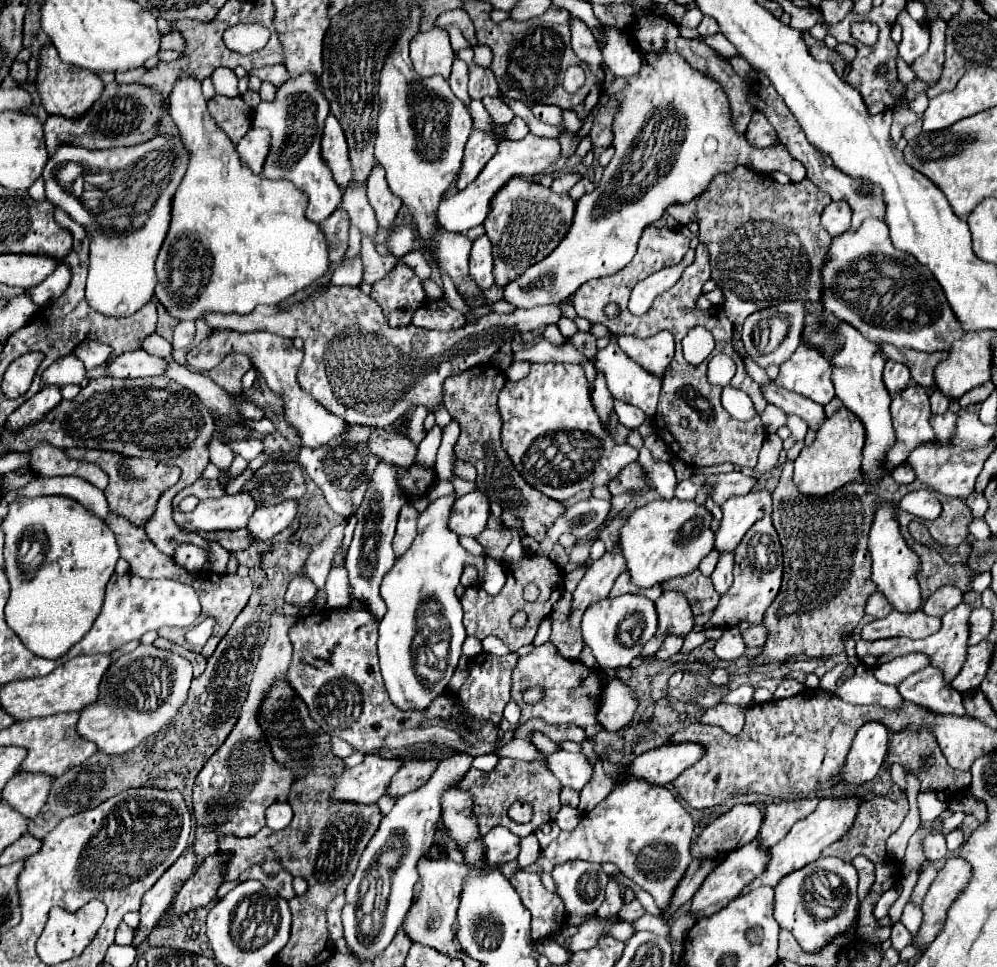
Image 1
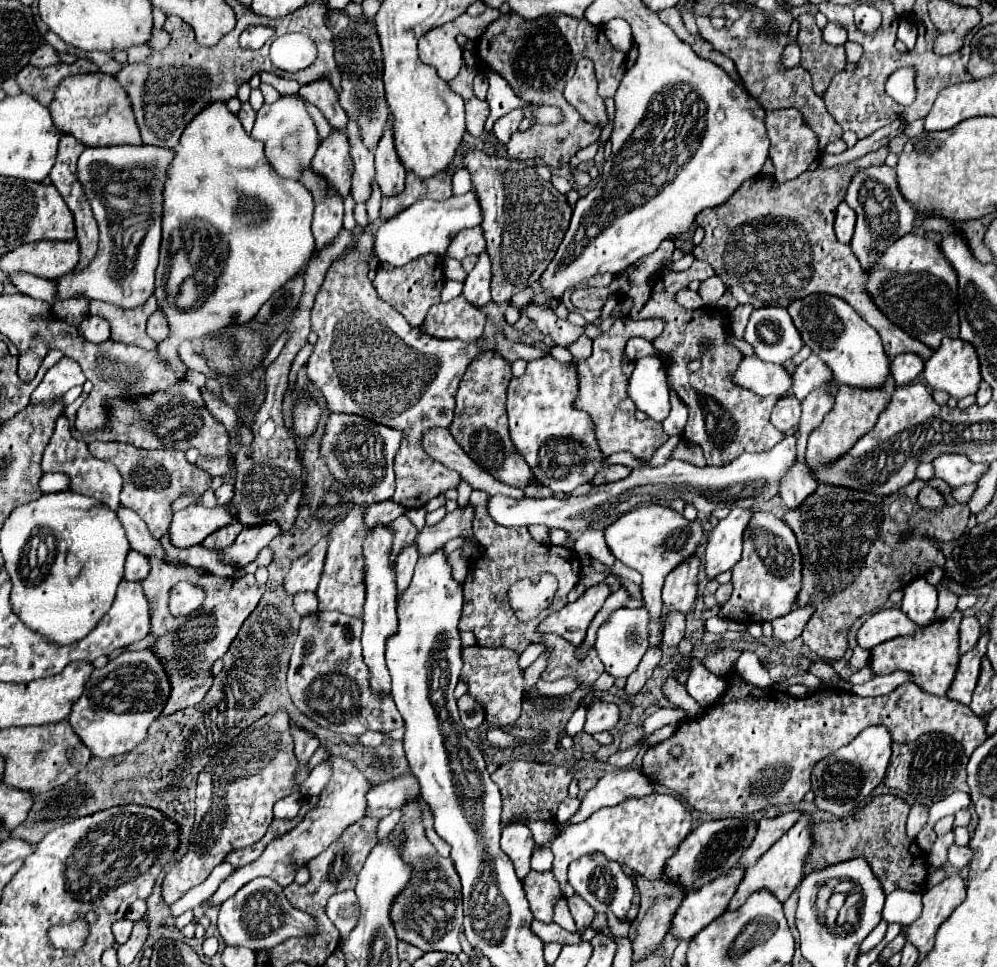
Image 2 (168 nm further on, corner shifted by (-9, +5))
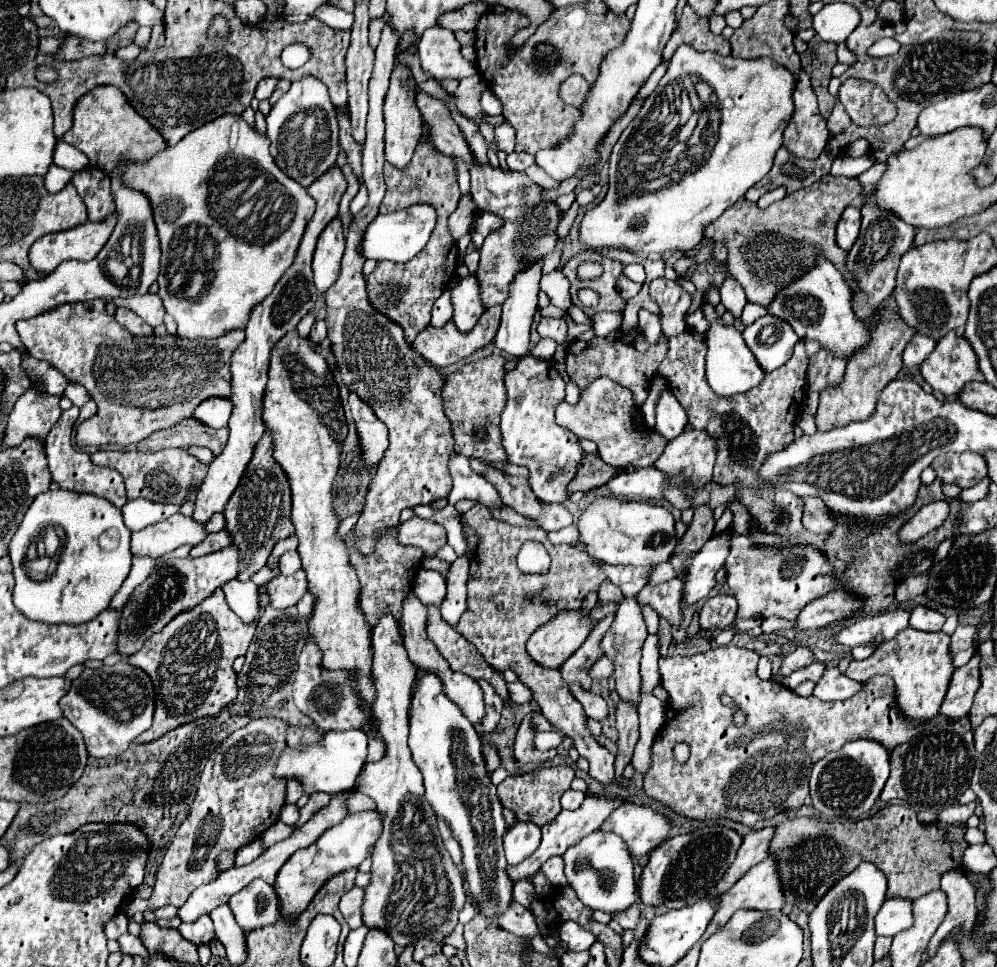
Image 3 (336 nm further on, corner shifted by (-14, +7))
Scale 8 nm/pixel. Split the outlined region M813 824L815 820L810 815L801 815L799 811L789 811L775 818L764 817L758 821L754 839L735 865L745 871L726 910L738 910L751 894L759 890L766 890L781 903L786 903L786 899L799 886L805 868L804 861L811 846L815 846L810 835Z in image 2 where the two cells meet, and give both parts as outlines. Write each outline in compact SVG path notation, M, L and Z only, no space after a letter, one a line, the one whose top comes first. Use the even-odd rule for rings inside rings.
M789 811L787 814L781 814L781 816L775 818L764 817L758 821L754 839L752 839L750 846L744 850L735 867L747 869L758 862L760 856L782 838L782 835L786 834L800 817L801 812Z
M801 815L796 824L786 834L783 834L782 838L777 840L767 852L760 856L758 862L745 869L743 878L739 882L732 899L729 900L726 910L738 910L751 894L757 893L759 890L766 890L781 903L786 903L786 899L799 886L805 868L804 861L808 852L810 852L811 846L815 846L810 835L811 825L813 824L815 824L815 820L810 815Z

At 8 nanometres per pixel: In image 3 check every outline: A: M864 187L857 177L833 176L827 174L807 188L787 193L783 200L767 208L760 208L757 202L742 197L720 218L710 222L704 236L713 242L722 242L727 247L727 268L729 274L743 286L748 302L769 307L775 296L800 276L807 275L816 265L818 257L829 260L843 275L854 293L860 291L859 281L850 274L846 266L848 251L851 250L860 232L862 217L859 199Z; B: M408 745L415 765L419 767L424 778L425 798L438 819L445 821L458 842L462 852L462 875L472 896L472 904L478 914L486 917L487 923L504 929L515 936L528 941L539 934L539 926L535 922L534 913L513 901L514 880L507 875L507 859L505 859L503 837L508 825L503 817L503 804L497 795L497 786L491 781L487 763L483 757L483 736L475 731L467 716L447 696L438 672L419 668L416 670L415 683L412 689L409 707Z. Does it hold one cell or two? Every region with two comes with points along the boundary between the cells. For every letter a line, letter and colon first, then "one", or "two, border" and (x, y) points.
A: two, border (856, 205), (850, 204), (842, 212), (836, 223), (836, 242), (847, 251)
B: two, border (514, 902), (497, 918), (499, 926)

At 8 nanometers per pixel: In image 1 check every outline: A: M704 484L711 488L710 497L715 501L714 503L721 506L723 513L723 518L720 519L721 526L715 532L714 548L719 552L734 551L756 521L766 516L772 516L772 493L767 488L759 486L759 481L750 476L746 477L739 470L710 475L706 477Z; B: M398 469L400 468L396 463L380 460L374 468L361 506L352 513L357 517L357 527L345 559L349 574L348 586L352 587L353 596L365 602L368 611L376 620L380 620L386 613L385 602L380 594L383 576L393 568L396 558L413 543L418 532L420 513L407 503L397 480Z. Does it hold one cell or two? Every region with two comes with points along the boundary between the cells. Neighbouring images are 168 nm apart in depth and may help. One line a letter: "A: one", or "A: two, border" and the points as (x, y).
A: two, border (759, 486), (745, 494), (733, 494), (720, 505)
B: two, border (406, 502), (398, 512), (395, 531), (391, 540), (391, 548), (396, 557)

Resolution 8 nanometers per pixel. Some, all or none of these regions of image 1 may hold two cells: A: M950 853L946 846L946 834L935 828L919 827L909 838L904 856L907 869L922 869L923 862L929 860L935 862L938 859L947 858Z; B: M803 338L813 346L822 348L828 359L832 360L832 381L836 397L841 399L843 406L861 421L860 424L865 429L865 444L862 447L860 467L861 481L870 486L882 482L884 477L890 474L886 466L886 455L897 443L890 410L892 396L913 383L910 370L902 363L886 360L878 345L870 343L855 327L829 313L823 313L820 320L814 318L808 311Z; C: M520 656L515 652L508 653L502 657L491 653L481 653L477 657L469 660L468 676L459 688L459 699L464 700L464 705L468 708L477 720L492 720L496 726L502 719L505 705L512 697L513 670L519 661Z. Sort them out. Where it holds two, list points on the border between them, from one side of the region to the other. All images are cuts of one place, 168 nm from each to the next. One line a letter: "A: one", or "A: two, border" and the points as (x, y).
A: two, border (935, 830), (929, 832), (920, 840), (921, 850), (926, 859)
B: two, border (886, 360), (881, 373), (882, 383), (892, 395)
C: one

